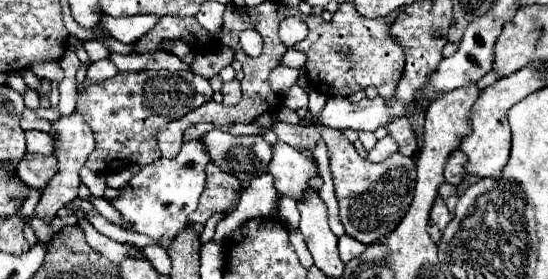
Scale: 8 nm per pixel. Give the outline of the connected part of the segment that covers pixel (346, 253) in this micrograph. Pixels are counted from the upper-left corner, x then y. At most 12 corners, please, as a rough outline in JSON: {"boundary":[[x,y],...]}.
{"boundary":[[348,235],[340,237],[340,259],[344,263],[358,257],[366,245],[350,239]]}

